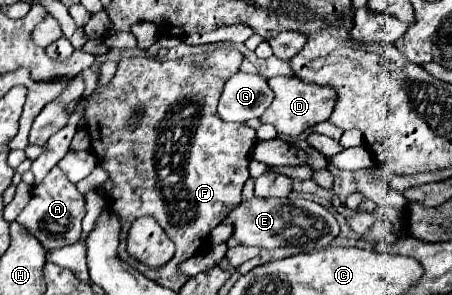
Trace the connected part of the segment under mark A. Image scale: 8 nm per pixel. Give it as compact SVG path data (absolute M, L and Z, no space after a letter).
M55 165L43 183L33 187L33 197L17 217L17 221L29 229L45 249L59 249L65 245L73 245L81 237L81 221L85 217L85 199L77 191L75 183L67 179L67 175Z

